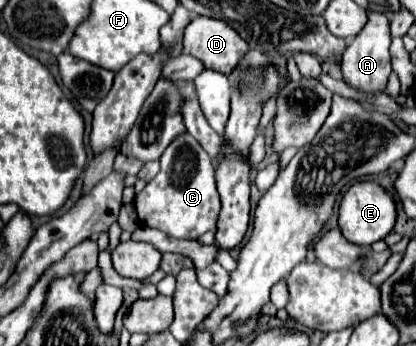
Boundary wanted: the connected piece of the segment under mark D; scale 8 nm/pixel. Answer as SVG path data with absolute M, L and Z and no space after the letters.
M194 16L184 30L184 54L190 54L206 64L206 68L230 74L232 68L248 52L248 44L240 34L222 20Z

